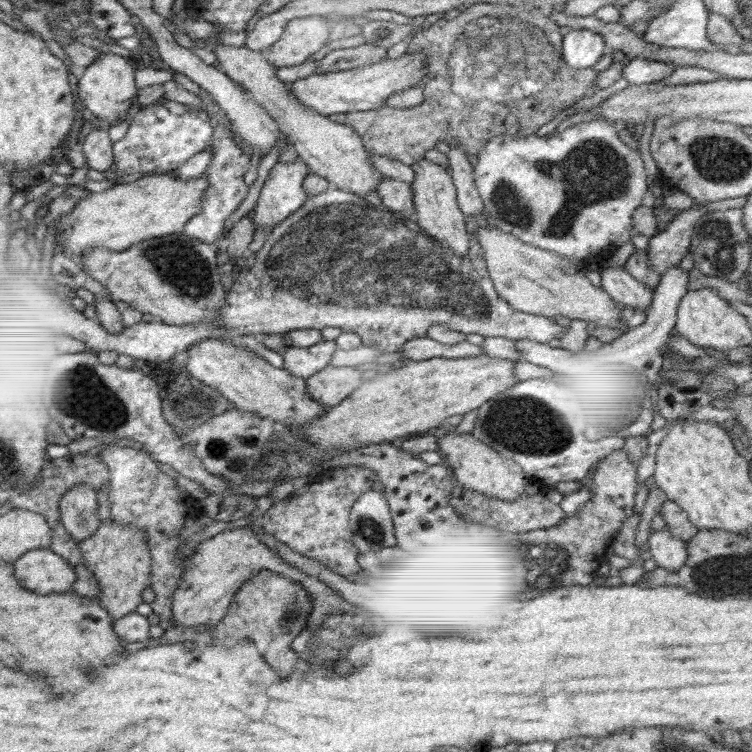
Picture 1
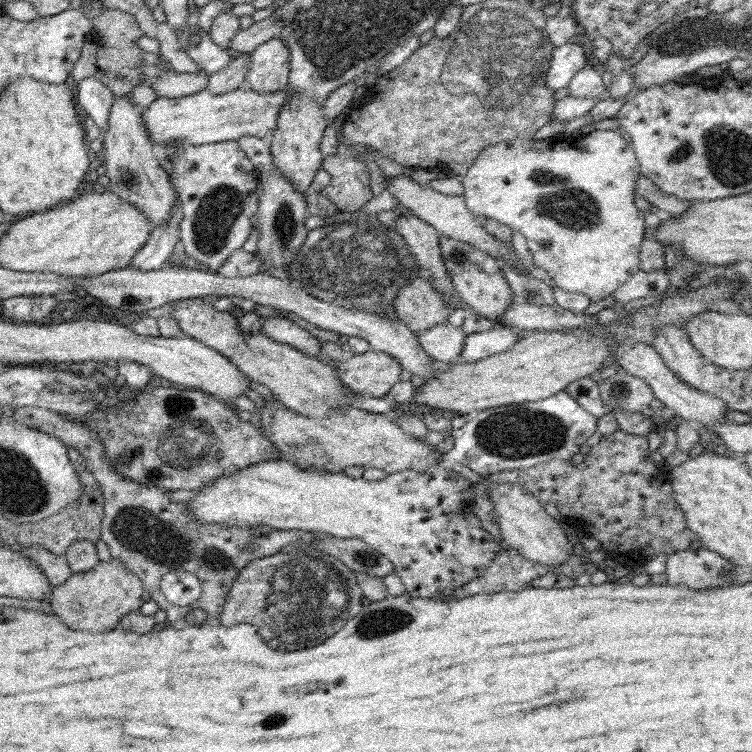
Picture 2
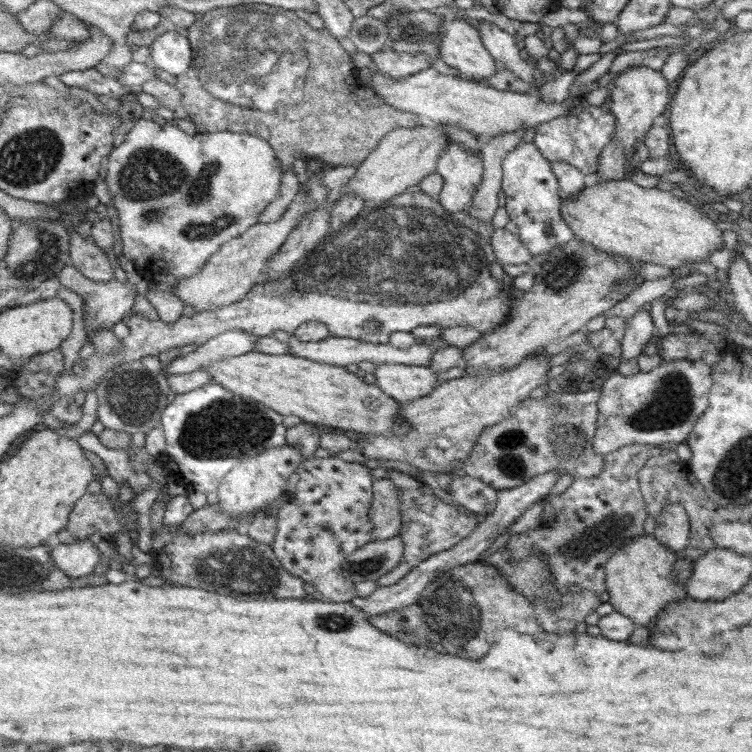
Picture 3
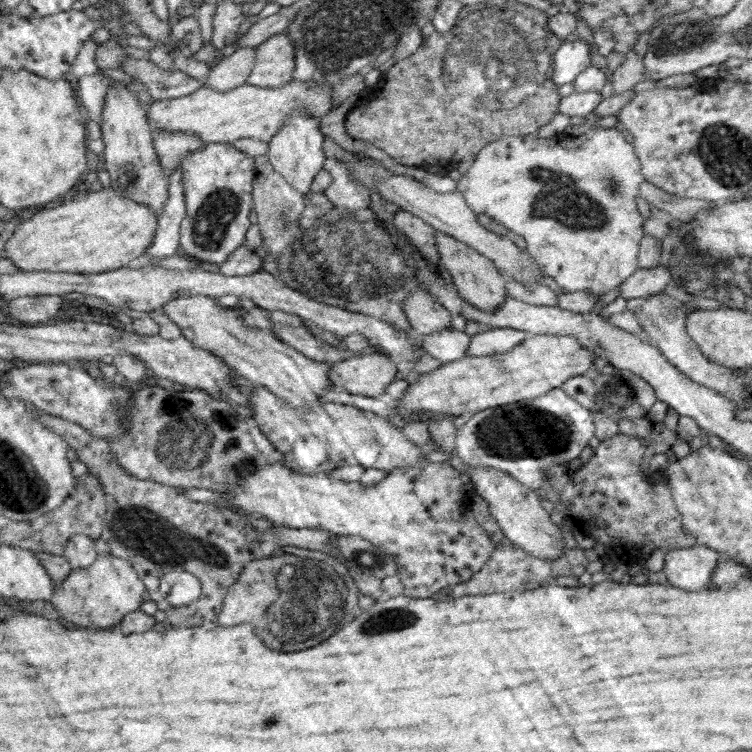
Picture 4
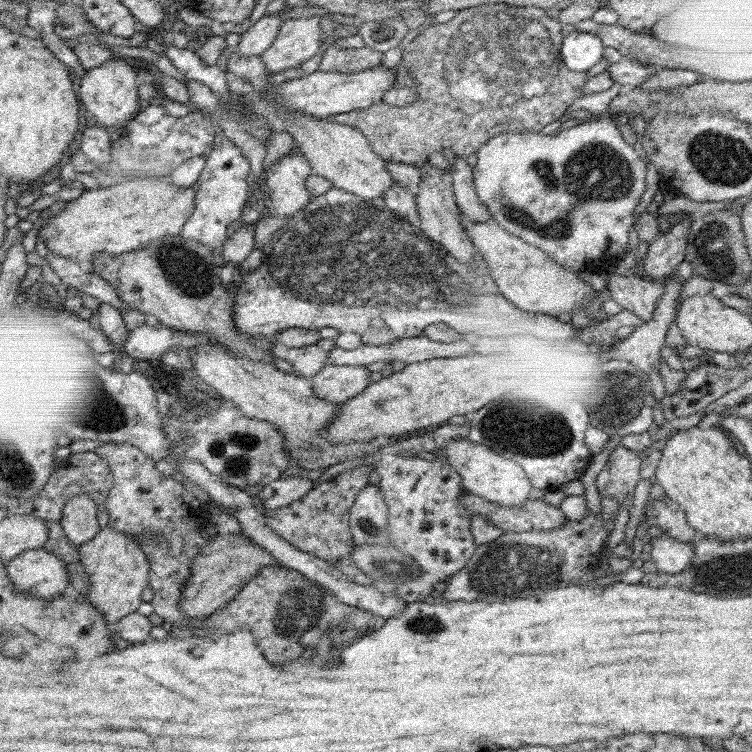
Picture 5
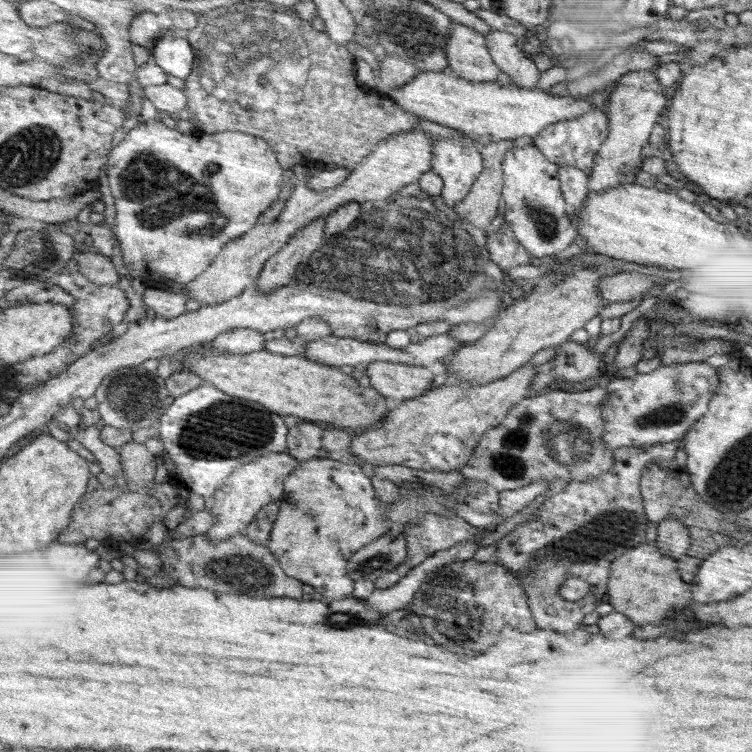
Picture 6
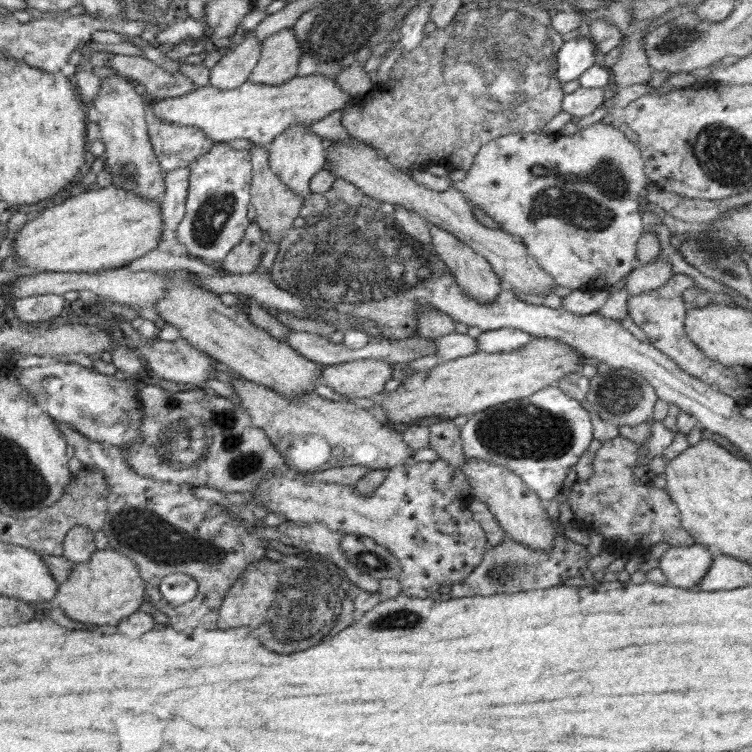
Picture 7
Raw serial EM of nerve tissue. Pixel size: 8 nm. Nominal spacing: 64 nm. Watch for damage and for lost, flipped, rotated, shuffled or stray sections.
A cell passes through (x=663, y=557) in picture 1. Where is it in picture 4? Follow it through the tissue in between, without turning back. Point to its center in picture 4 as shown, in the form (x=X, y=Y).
(x=693, y=568)

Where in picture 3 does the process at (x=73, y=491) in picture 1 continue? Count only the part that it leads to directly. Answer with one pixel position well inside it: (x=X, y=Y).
(x=671, y=529)

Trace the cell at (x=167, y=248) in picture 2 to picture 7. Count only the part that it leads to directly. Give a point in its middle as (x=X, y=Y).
(x=177, y=183)

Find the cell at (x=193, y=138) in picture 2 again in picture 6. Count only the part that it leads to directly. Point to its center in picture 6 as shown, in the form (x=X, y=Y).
(x=487, y=113)

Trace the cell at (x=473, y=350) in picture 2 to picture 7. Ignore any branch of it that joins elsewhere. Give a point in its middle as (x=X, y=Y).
(x=509, y=340)

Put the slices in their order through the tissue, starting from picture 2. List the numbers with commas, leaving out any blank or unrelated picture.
2, 4, 7, 6, 3, 5, 1

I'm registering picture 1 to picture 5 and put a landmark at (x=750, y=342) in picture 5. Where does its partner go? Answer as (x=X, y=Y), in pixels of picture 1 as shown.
(x=750, y=342)

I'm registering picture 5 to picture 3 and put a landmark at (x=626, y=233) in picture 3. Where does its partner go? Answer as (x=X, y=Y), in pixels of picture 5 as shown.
(x=125, y=233)

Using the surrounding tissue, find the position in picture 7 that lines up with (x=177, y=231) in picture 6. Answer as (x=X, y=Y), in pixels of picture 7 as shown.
(x=574, y=231)

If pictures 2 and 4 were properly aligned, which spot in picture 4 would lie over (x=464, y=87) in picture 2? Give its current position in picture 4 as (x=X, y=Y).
(x=464, y=87)

